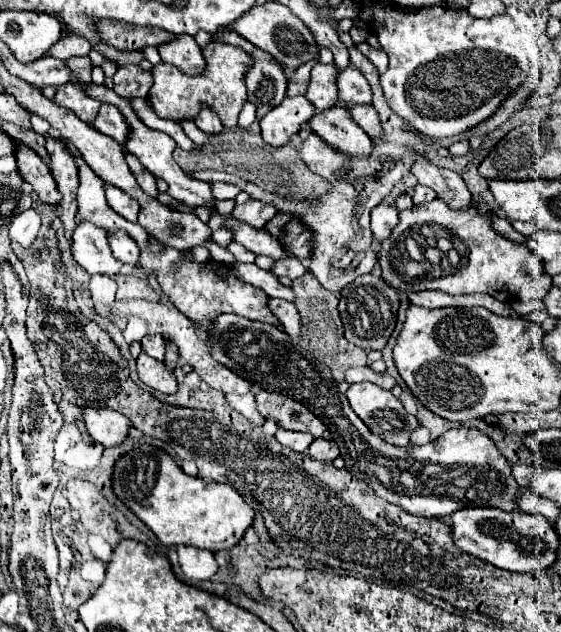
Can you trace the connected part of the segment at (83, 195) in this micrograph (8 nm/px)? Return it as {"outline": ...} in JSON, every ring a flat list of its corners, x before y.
{"outline":[[74,153,76,157,76,165,80,169,80,189,78,189,78,215,102,229,106,229,108,233,122,229,126,231,136,243,138,247,148,243,148,233,146,229,142,229,142,225,138,223,130,223,124,217,120,217,116,211,112,211,106,203,104,197,104,183,102,179,86,165,86,161,82,161,82,157,78,157,78,153]]}

